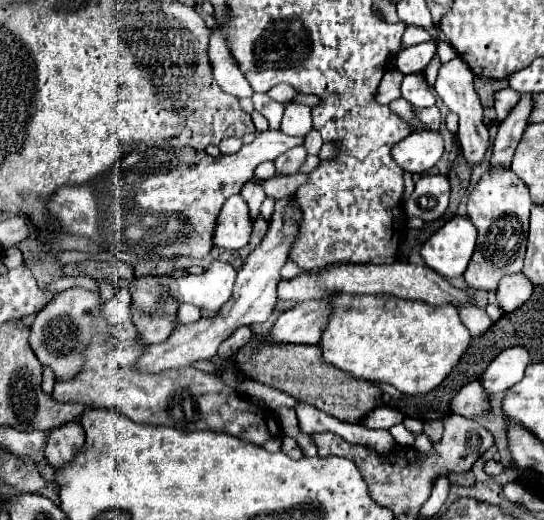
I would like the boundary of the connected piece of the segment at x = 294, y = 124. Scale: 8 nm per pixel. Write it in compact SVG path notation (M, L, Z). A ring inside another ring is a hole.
M300 102L288 104L284 110L284 118L282 118L280 128L284 134L290 134L290 136L306 136L312 128L310 106L300 104Z

